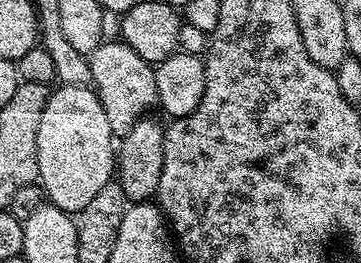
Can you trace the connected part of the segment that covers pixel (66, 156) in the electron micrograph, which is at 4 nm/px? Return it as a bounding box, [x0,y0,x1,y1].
[36,85,116,216]

